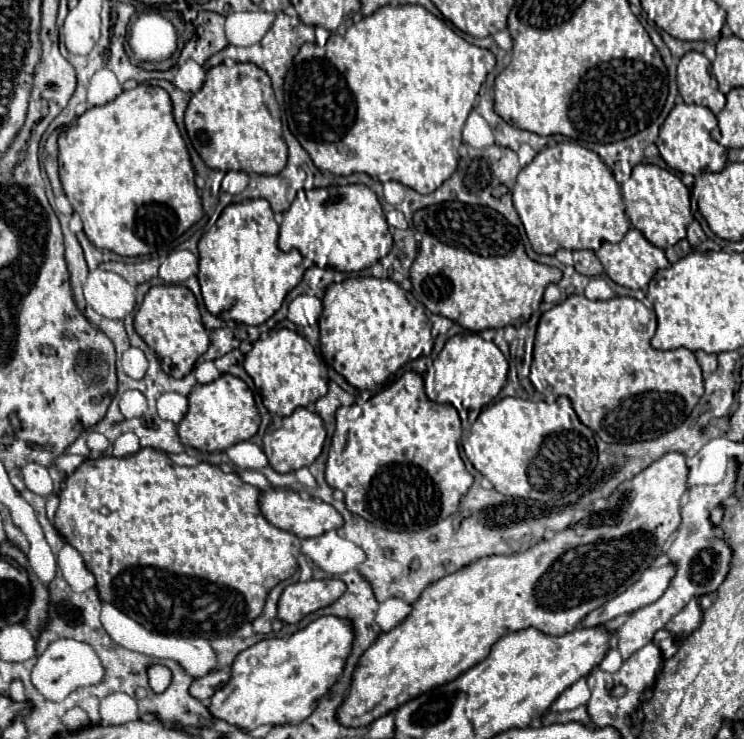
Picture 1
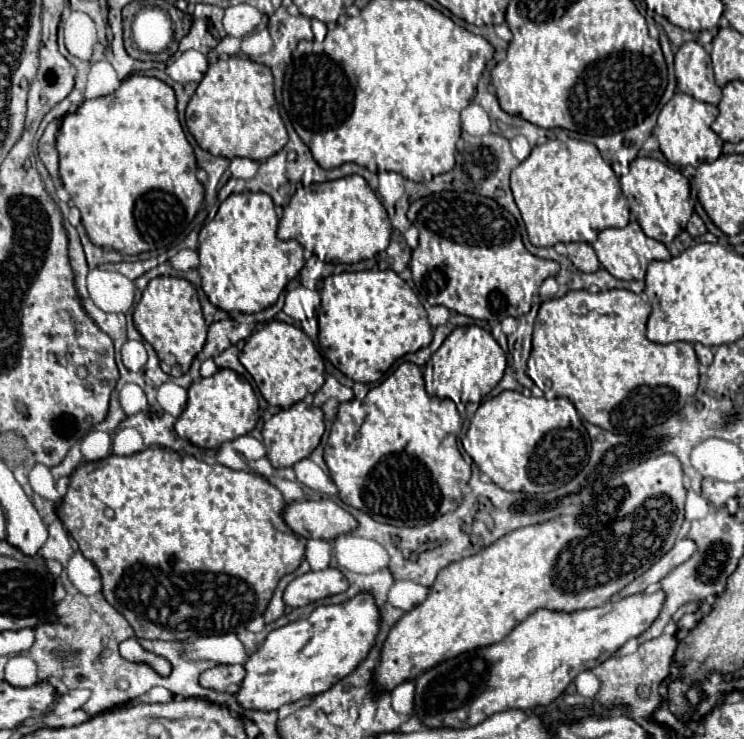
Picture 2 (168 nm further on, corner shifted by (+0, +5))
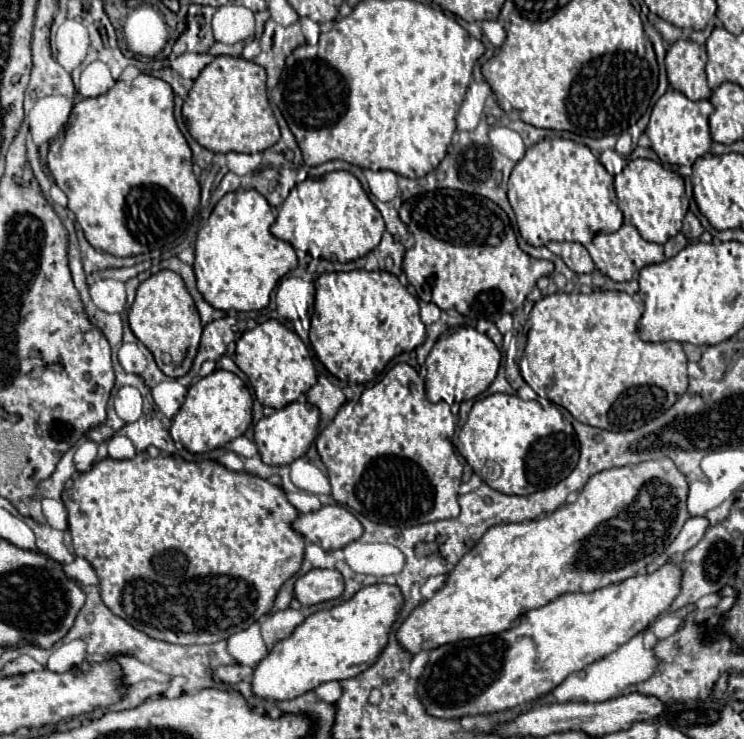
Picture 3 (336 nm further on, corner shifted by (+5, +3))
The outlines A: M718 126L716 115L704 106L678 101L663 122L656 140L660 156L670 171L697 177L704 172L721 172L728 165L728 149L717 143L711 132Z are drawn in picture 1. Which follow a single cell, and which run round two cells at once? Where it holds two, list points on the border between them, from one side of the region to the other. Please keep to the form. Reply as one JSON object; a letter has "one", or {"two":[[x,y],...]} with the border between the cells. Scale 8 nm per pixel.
{"A":"one"}

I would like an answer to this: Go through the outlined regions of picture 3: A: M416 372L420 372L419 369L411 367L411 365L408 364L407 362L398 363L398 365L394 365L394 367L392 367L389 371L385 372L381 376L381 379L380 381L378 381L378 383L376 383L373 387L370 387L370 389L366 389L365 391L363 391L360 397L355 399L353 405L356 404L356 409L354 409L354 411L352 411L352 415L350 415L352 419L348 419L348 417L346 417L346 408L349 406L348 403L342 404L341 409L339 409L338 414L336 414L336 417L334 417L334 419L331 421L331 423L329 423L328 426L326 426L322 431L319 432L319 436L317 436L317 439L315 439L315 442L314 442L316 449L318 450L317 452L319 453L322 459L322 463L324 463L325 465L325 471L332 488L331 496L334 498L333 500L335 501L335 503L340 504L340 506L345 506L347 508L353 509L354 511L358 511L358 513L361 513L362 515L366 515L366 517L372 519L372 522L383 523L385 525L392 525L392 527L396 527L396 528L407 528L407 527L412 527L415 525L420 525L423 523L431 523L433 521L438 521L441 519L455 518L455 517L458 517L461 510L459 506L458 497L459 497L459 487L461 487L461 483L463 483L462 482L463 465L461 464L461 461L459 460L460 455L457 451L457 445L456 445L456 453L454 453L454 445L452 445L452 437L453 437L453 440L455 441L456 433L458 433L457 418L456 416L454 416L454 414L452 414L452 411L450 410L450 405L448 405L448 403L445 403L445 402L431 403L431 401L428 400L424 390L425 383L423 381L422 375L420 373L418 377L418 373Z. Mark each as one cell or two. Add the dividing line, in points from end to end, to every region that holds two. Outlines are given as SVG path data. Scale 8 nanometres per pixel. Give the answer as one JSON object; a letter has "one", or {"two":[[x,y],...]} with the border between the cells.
{"A":"one"}

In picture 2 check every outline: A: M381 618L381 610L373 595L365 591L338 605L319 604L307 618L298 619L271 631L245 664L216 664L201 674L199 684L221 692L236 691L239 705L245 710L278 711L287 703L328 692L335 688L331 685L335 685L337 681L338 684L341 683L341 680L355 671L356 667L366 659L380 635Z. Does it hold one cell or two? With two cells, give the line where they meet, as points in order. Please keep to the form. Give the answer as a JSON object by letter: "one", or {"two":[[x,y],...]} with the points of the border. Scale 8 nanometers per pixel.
{"A":{"two":[[244,664],[245,673],[236,691]]}}

